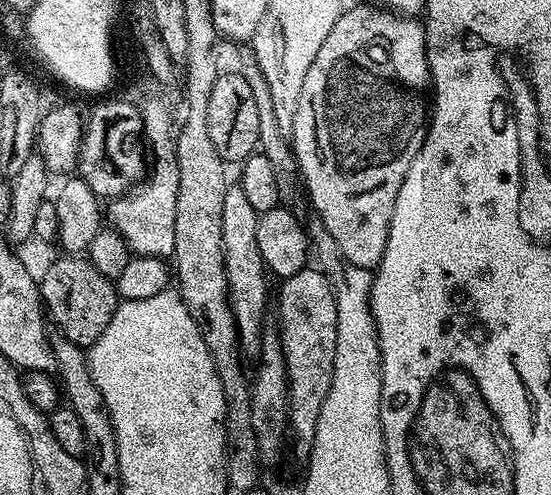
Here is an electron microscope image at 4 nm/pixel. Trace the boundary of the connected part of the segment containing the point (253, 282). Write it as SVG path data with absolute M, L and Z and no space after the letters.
M229 184L226 199L222 199L222 259L226 263L226 283L228 284L228 298L234 311L236 330L240 340L241 350L245 354L259 354L260 344L264 342L266 326L264 326L264 312L268 309L268 281L269 274L264 268L264 260L258 251L258 219L260 214L246 200L246 194L240 190L239 184Z

